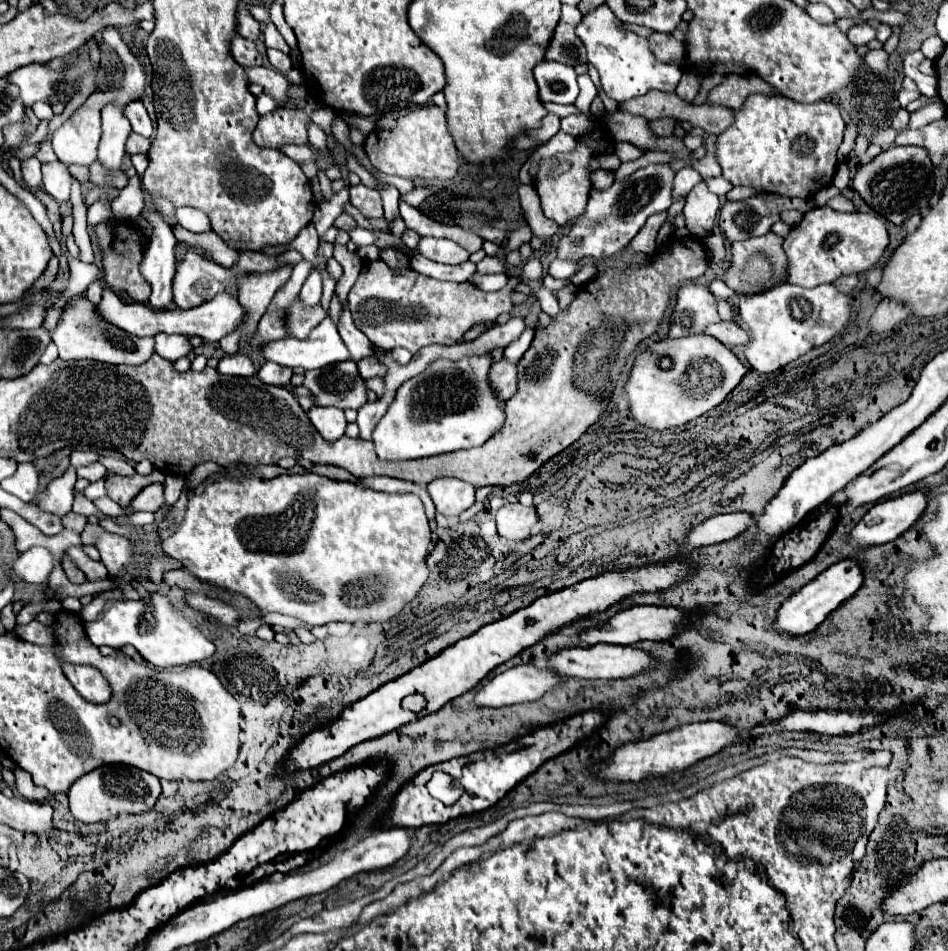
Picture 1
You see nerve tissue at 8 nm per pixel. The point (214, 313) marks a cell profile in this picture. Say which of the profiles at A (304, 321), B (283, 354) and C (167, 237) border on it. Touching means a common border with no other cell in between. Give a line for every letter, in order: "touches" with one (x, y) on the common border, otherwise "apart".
A: apart
B: apart
C: touches (156, 308)

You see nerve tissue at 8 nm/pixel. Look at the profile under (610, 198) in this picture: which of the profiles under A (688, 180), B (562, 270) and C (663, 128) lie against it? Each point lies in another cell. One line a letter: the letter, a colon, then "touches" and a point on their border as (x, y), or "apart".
A: touches (672, 186)
B: touches (566, 258)
C: apart

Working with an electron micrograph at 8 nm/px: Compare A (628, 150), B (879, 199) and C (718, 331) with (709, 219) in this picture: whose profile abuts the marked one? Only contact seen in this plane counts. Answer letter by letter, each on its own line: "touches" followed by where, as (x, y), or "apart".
A: apart
B: apart
C: apart

